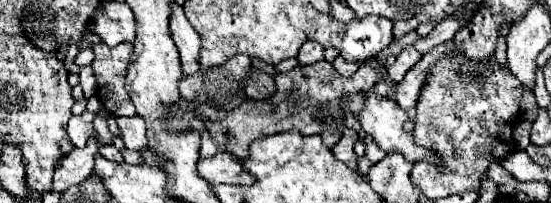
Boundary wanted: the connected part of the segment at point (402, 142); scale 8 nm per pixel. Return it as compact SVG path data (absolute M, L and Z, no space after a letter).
M373 89L363 93L365 97L365 107L357 115L361 127L365 133L373 135L377 145L381 149L389 151L399 151L405 155L407 161L433 161L441 165L441 159L435 153L429 153L427 149L421 149L415 145L413 135L403 129L403 123L409 119L403 109L391 101L389 97L379 97Z

